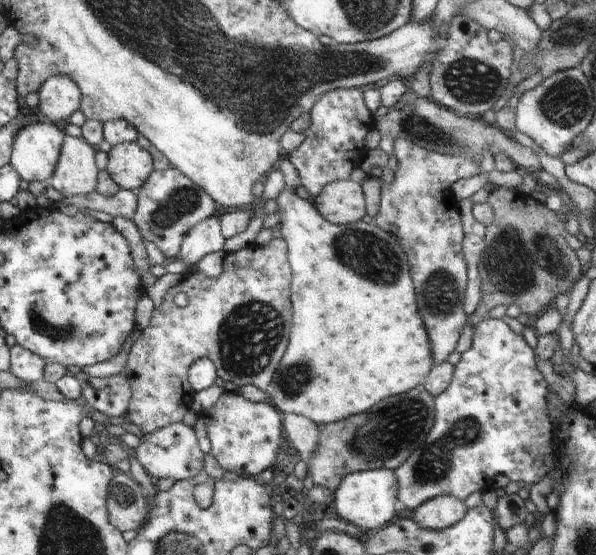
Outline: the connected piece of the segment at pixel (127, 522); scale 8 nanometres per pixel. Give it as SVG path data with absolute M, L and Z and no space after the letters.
M117 471L108 498L110 520L123 531L140 531L150 520L150 504L143 486L131 473Z

